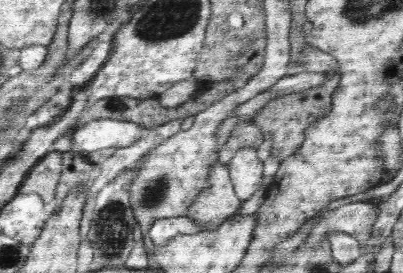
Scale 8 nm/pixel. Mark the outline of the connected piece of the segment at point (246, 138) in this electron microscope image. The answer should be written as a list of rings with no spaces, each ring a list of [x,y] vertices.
[[[254,121],[244,122],[230,134],[224,145],[219,145],[219,161],[224,166],[229,166],[240,149],[246,147],[260,147],[263,142],[262,130],[254,124]]]

